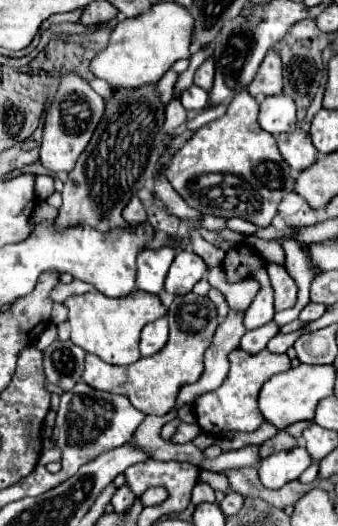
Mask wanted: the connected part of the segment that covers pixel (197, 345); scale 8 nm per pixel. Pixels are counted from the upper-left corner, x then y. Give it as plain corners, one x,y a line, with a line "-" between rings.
196,293
174,297
166,317
170,323
170,339
162,351
150,357
140,357
128,367
114,367
104,363
96,355
86,355
82,381
92,389
128,397
130,403
136,409
142,409
146,415
166,415
174,407
180,387
196,383
200,379
204,369
204,351
208,349
212,335
218,327
216,309
212,301

